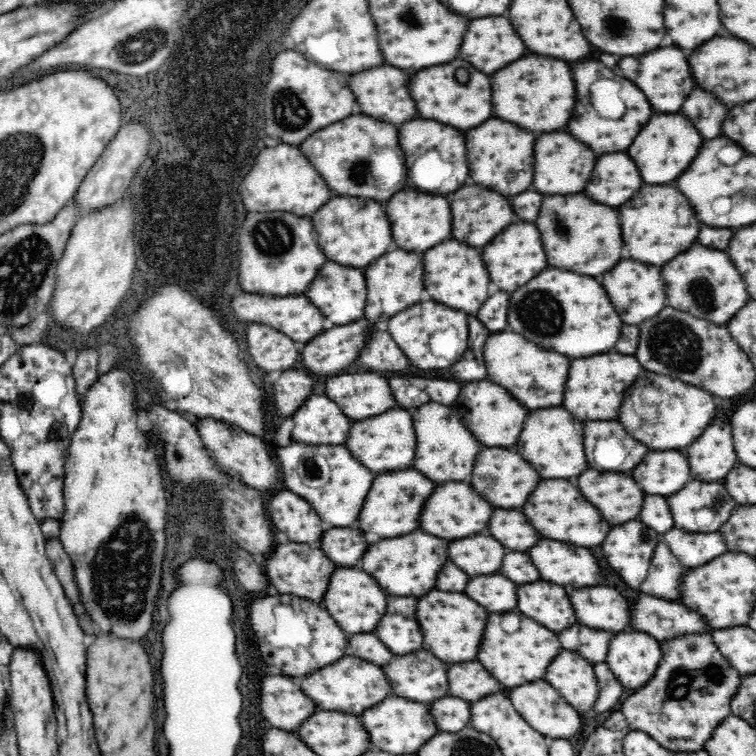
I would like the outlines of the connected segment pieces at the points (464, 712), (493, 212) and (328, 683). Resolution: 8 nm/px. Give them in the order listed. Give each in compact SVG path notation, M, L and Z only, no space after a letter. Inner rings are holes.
M438 698L430 706L430 714L440 731L455 733L470 725L470 704L462 698Z
M466 186L466 188L460 188L460 190L452 192L452 194L448 194L448 198L450 198L450 206L452 206L452 236L458 242L466 242L470 246L484 246L496 234L500 234L508 224L512 224L514 212L512 212L510 200L506 196L494 192L494 190L488 190L484 186ZM472 196L480 196L482 198L480 210L470 210L468 200Z
M344 656L338 662L316 670L314 674L308 674L302 680L304 694L314 700L316 706L324 710L338 710L344 714L362 714L366 708L372 708L374 704L382 702L390 692L390 682L382 674L382 670L370 662L364 662L354 656Z

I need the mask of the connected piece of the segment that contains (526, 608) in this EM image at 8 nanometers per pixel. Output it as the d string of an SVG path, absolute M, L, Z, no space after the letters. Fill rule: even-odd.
M538 580L526 586L518 586L518 610L524 616L534 618L536 622L544 624L548 630L564 630L576 622L576 616L566 598L566 590L562 590L562 586L554 586L552 582Z

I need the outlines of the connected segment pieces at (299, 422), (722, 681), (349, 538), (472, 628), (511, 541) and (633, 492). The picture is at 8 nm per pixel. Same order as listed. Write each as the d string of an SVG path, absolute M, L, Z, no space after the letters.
M309 394L292 421L291 440L312 446L344 444L352 426L352 420L324 394Z
M710 632L680 634L660 644L662 659L654 676L625 698L620 710L630 731L648 734L666 750L702 750L710 734L731 716L730 698L740 686L741 674L719 652Z
M350 528L326 530L320 546L332 562L342 566L354 566L368 548L364 534L360 530L350 530Z
M432 590L418 598L418 622L424 634L424 650L430 650L444 662L466 662L476 658L488 612L464 594Z
M496 510L488 530L498 542L516 552L526 552L540 540L540 534L528 524L524 514L516 510Z
M586 470L578 476L578 488L612 526L638 518L644 504L642 488L622 472Z

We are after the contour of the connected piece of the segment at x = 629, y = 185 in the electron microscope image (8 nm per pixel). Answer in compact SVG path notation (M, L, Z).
M616 152L598 158L584 192L600 204L620 206L628 202L640 186L642 178L634 160L622 152Z

